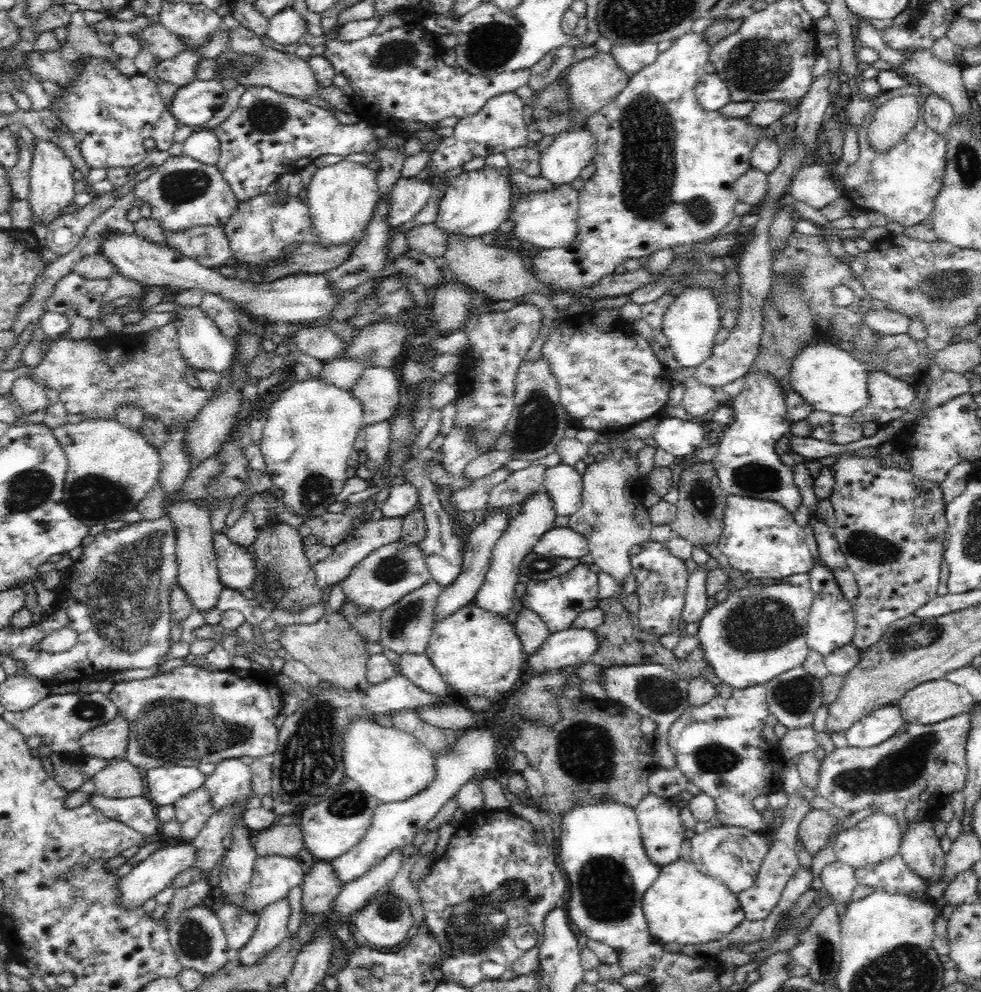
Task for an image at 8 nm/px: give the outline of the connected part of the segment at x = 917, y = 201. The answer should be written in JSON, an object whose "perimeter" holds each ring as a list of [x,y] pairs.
{"perimeter":[[[913,81],[906,83],[902,88],[889,90],[880,93],[878,96],[870,99],[871,107],[864,116],[864,120],[857,128],[857,137],[859,142],[859,157],[854,164],[849,164],[846,175],[839,184],[844,191],[845,196],[852,201],[856,208],[867,211],[880,212],[889,222],[896,222],[902,227],[921,224],[923,220],[928,221],[935,208],[935,198],[938,196],[943,185],[945,177],[945,156],[947,153],[945,137],[939,132],[928,127],[922,115],[914,128],[906,134],[906,138],[890,148],[886,154],[878,154],[868,142],[868,127],[876,110],[899,96],[914,96],[918,99],[920,114],[924,105],[925,96],[920,93],[920,87]]]}

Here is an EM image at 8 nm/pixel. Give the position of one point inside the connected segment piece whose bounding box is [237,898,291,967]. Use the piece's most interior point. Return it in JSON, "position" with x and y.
{"position":[271,929]}

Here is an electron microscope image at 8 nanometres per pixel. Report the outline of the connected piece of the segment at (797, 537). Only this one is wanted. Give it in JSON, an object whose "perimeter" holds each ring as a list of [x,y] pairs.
{"perimeter":[[[729,495],[724,507],[723,531],[717,546],[728,559],[729,565],[753,578],[783,579],[792,574],[806,574],[812,570],[812,552],[808,549],[804,529],[794,521],[794,516],[774,501]]]}

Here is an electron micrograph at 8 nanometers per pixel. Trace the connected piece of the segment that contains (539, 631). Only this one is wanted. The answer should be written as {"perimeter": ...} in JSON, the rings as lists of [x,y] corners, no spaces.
{"perimeter":[[[522,606],[517,611],[514,624],[516,635],[522,641],[522,649],[525,650],[526,656],[530,656],[543,645],[543,640],[548,638],[551,632],[540,615],[537,615],[534,611]]]}

